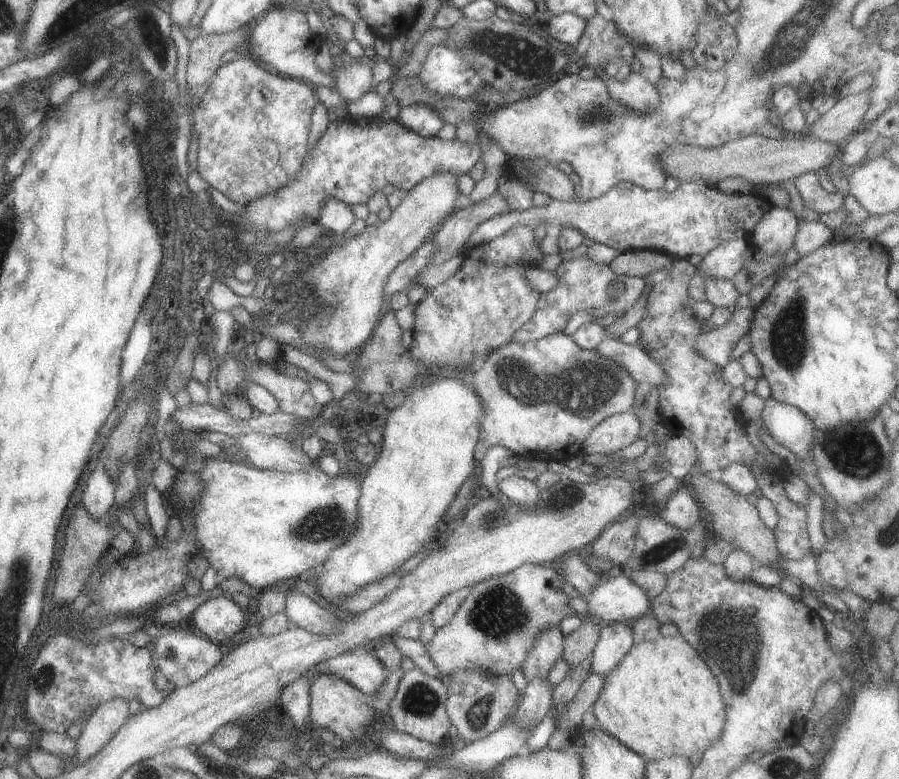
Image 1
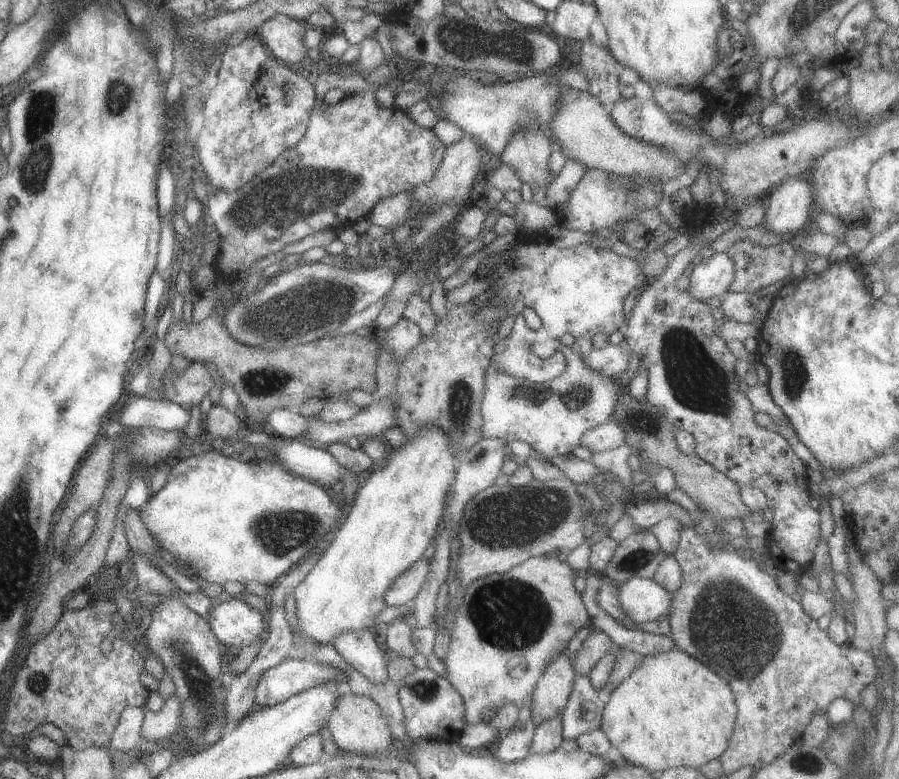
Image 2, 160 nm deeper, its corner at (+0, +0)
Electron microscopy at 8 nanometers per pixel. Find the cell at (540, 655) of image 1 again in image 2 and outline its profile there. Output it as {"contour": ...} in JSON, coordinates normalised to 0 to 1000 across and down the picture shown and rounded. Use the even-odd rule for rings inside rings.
{"contour":[[[630,837],[605,858],[590,896],[592,928],[597,935],[606,923],[622,920],[631,904],[638,863]]]}

